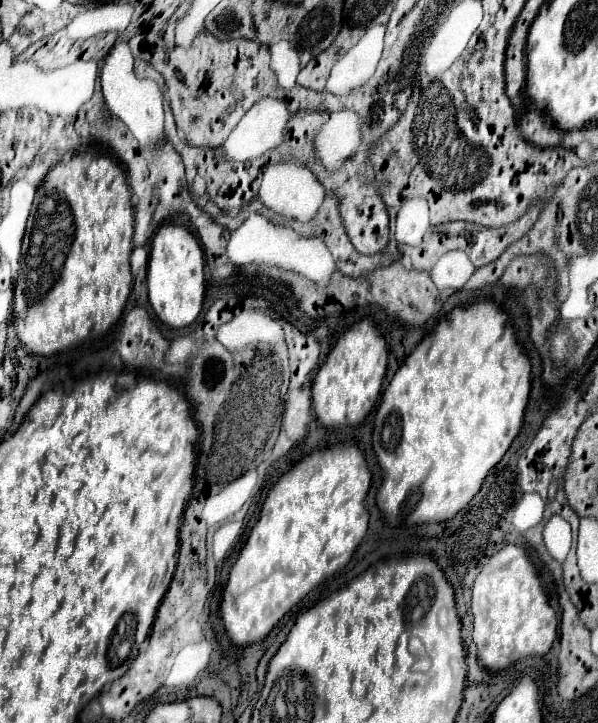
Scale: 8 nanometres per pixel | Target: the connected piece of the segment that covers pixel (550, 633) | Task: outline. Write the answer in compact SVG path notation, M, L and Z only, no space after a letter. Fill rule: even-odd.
M506 545L498 553L490 557L490 561L478 573L474 587L472 587L472 617L474 617L474 631L472 639L478 647L478 661L488 669L506 669L514 661L528 657L528 655L546 655L556 639L556 611L548 605L546 593L540 585L536 565L528 557L526 549L520 545Z

